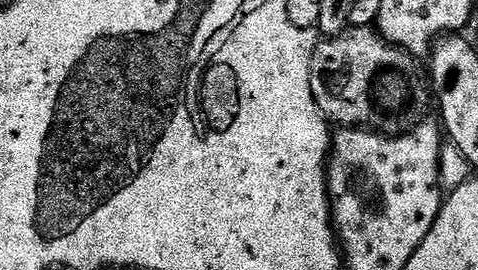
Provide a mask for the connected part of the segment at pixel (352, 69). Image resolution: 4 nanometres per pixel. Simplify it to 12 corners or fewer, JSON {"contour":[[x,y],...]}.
{"contour":[[378,28],[320,40],[317,107],[402,137],[433,109],[420,58]]}

